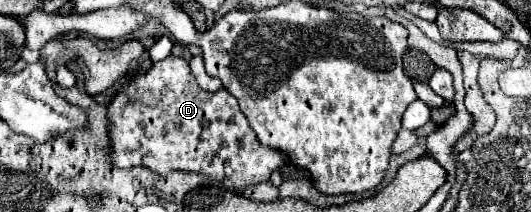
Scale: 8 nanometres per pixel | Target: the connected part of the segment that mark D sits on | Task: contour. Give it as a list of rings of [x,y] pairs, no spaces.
[[[169,54],[165,60],[153,62],[147,72],[127,80],[109,104],[109,118],[113,142],[111,160],[119,168],[147,166],[163,176],[171,170],[201,172],[207,176],[209,186],[241,192],[241,188],[247,184],[269,180],[271,172],[281,170],[281,166],[287,162],[283,154],[259,144],[255,130],[249,126],[237,100],[225,88],[219,92],[203,92],[191,74],[189,62],[173,54]]]

